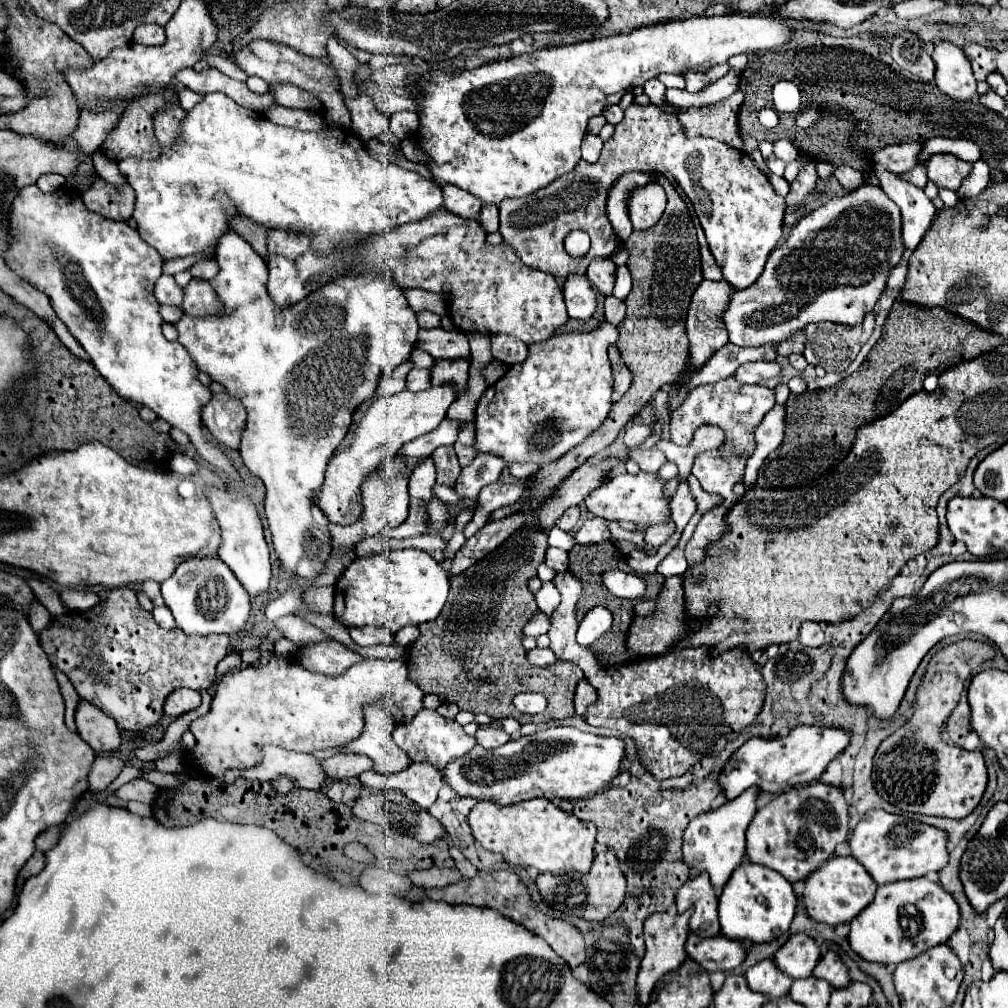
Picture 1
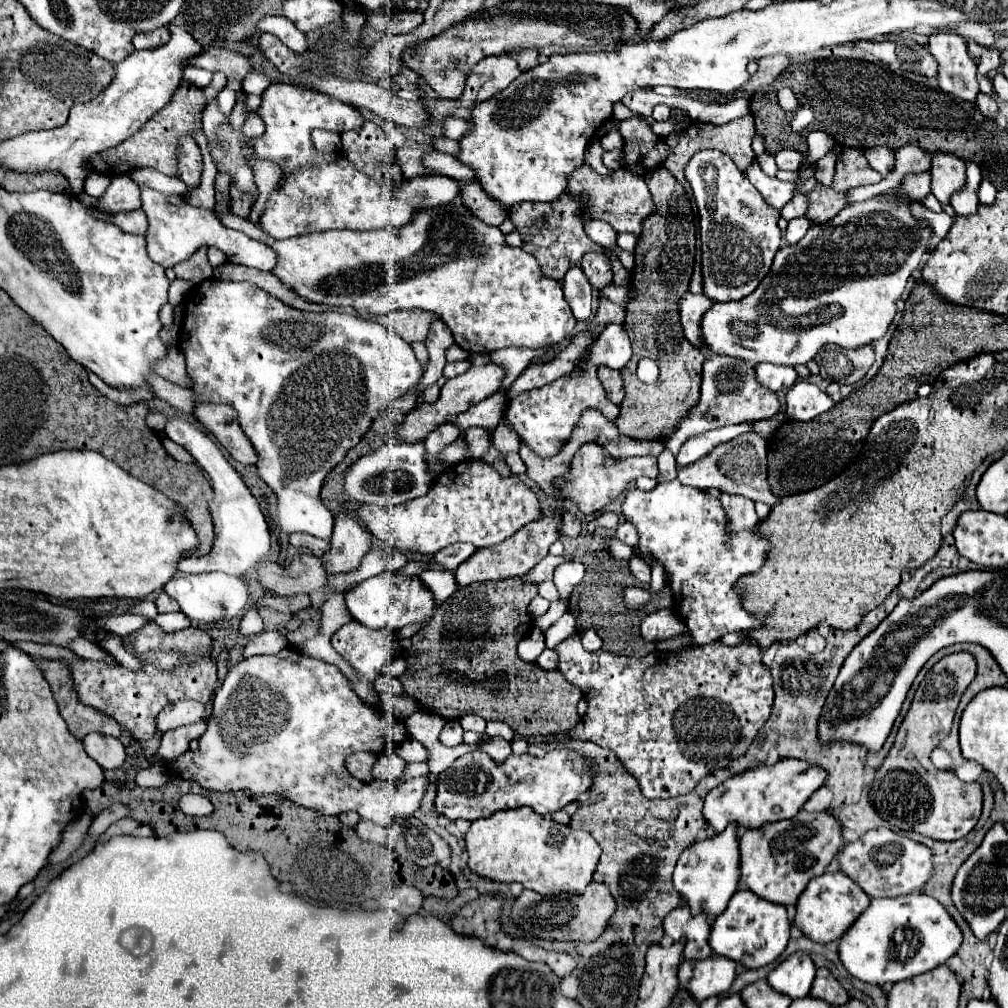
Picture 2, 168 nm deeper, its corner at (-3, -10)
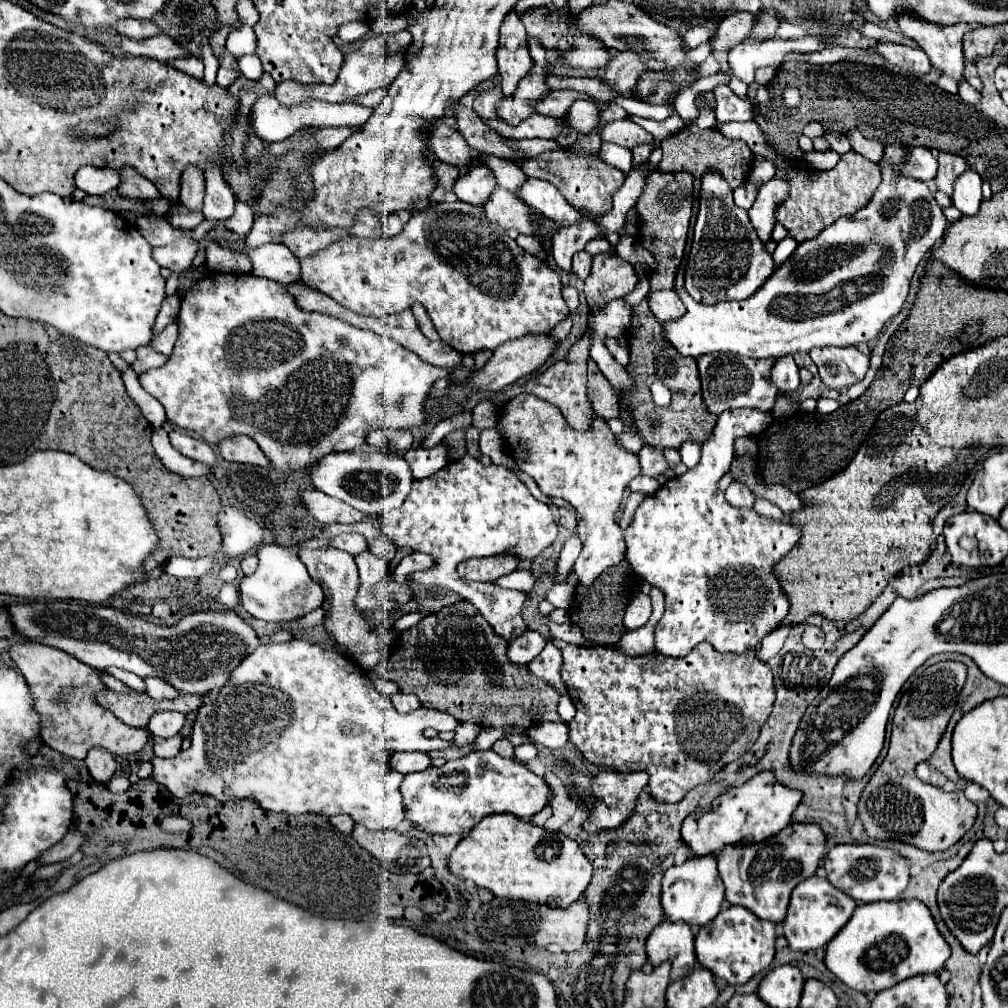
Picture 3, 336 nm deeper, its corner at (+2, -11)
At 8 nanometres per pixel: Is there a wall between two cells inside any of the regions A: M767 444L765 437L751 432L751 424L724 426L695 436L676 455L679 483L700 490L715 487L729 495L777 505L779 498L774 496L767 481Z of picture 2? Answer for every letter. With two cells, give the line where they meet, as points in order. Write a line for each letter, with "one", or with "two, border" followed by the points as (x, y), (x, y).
A: two, border (750, 432), (743, 432), (722, 441), (690, 464), (677, 468)

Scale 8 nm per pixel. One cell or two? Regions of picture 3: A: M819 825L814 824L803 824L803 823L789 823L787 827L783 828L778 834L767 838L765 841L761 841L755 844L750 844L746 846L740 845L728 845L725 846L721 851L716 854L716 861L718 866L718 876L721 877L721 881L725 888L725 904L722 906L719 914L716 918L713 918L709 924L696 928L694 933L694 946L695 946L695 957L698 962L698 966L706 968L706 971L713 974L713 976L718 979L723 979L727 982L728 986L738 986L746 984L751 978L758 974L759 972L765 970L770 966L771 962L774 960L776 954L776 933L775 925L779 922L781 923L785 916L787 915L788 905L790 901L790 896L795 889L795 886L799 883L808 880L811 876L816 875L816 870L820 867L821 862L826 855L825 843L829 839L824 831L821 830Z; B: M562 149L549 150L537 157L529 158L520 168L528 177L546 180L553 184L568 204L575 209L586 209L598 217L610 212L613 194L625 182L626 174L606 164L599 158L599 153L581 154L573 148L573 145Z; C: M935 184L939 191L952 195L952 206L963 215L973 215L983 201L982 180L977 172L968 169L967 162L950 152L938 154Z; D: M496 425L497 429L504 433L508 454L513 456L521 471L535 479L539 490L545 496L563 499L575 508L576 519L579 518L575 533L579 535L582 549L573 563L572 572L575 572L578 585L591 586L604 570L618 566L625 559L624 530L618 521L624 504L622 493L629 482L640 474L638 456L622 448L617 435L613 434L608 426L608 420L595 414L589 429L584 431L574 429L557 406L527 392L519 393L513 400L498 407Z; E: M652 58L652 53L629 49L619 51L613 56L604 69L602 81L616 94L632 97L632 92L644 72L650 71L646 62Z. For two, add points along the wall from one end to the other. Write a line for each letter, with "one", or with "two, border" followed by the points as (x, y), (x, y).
A: two, border (725, 904), (741, 905), (758, 917), (768, 919), (775, 924)
B: one
C: two, border (968, 169), (965, 169), (954, 181), (952, 194)
D: one
E: one

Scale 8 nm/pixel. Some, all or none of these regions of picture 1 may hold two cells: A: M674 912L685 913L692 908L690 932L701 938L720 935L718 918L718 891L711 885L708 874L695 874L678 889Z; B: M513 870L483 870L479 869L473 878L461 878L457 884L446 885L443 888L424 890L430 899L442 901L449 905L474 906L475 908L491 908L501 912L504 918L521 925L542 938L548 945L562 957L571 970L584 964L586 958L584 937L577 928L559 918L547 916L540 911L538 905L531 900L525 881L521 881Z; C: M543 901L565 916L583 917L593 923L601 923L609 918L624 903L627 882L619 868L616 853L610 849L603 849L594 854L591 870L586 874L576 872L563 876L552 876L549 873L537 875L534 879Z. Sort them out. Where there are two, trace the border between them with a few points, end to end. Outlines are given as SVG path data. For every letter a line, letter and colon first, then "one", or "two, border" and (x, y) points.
A: one
B: one
C: one

